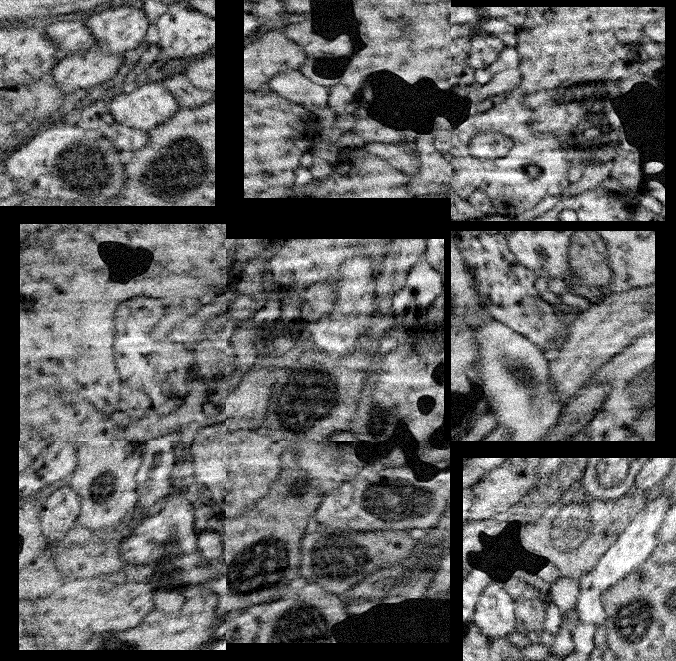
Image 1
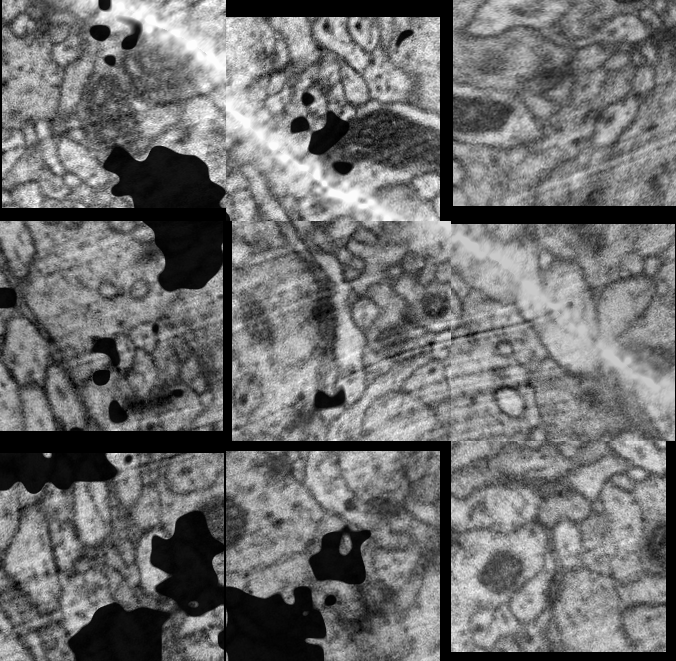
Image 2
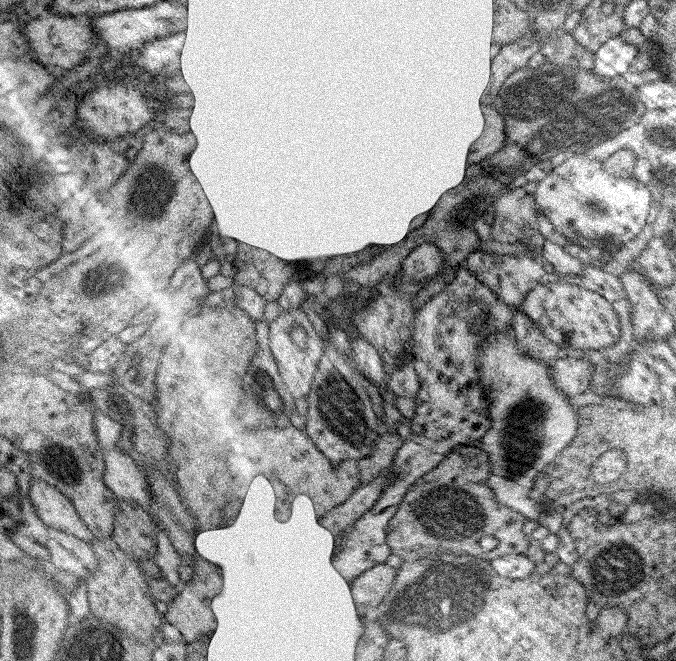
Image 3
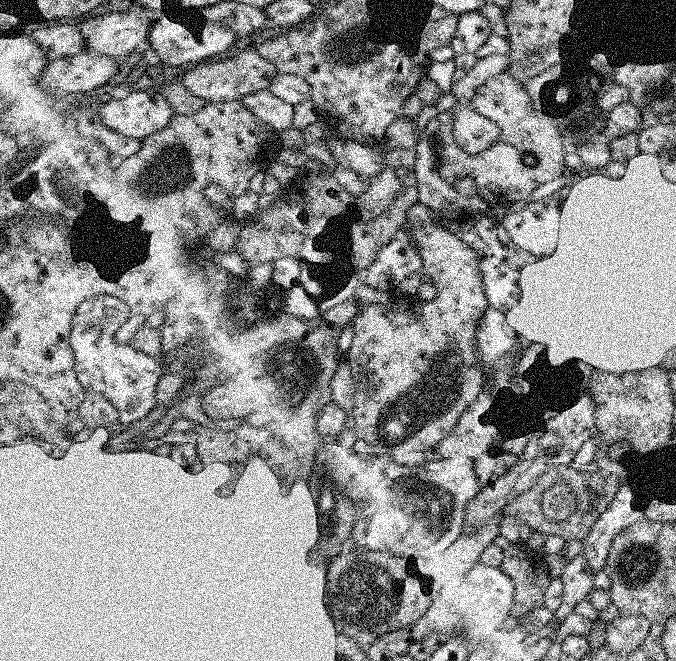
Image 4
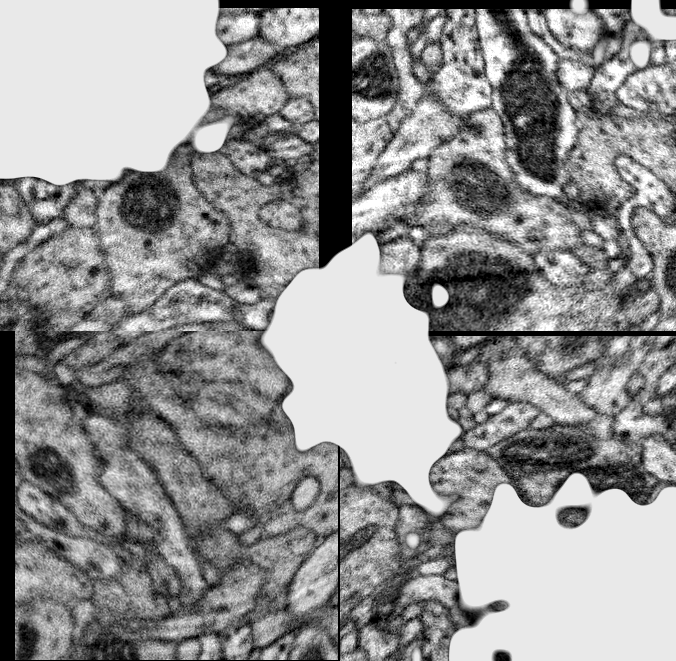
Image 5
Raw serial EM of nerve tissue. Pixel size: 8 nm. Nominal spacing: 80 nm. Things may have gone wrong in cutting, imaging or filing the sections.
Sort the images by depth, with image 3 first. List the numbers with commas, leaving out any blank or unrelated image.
3, 5, 2, 1, 4

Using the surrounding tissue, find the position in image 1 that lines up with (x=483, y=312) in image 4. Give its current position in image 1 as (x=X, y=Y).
(x=493, y=333)

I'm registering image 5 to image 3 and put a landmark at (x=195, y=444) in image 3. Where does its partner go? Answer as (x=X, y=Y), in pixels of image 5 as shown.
(x=210, y=436)

